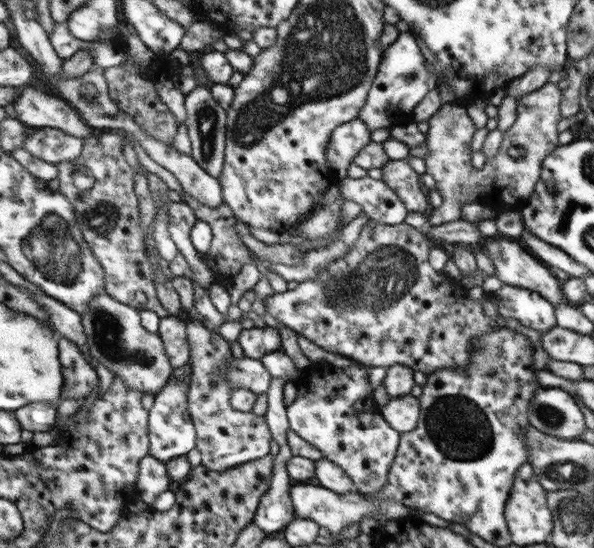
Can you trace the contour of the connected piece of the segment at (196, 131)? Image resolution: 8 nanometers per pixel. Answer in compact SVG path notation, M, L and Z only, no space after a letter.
M199 84L190 93L185 94L184 105L187 118L183 124L182 139L185 148L208 175L218 180L225 159L227 111L212 98L208 87Z

